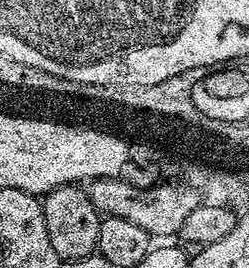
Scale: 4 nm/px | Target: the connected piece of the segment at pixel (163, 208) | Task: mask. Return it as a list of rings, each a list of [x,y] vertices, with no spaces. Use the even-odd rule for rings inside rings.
[[[100,178],[90,181],[89,195],[93,206],[104,217],[115,216],[133,222],[136,226],[148,232],[151,238],[175,238],[179,236],[181,226],[185,226],[185,218],[197,210],[199,203],[196,201],[195,189],[190,183],[185,182],[182,188],[176,183],[166,188],[159,188],[156,192],[138,192],[137,186],[130,179],[125,178]]]

